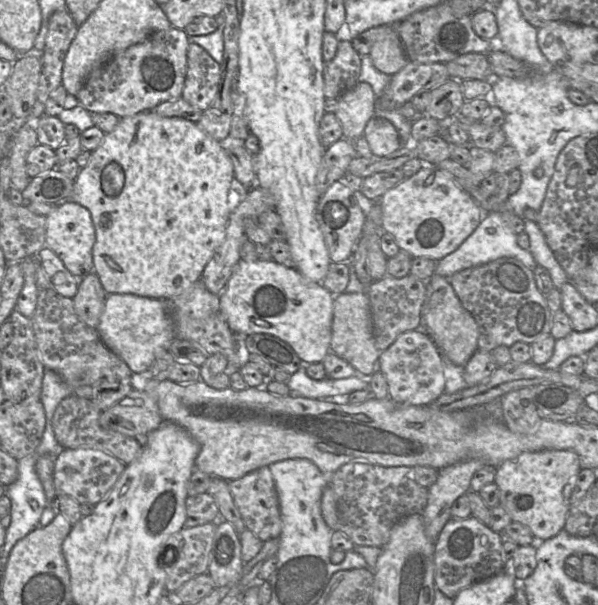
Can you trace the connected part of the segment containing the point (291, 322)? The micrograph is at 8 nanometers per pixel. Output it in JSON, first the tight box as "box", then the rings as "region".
{"box":[219,259,339,363],"region":[[[241,259],[219,297],[221,312],[234,334],[262,333],[276,336],[294,349],[302,363],[317,363],[322,362],[330,352],[335,295],[339,294],[332,294],[321,283],[314,282],[298,270],[284,267],[274,260],[246,262]]]}

